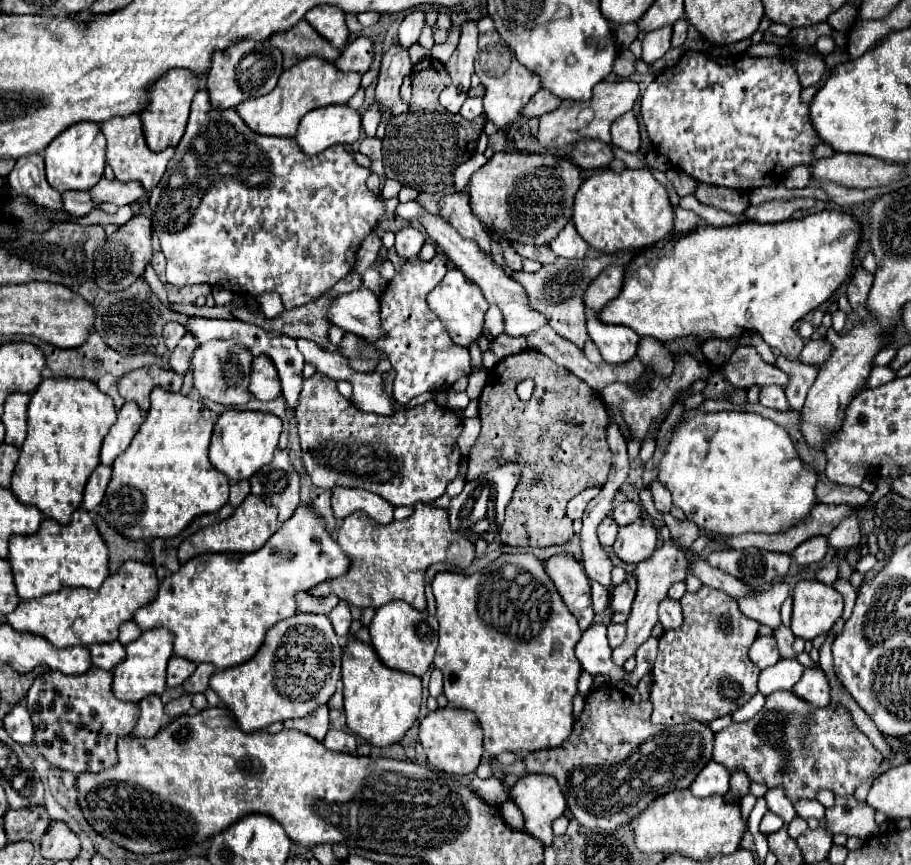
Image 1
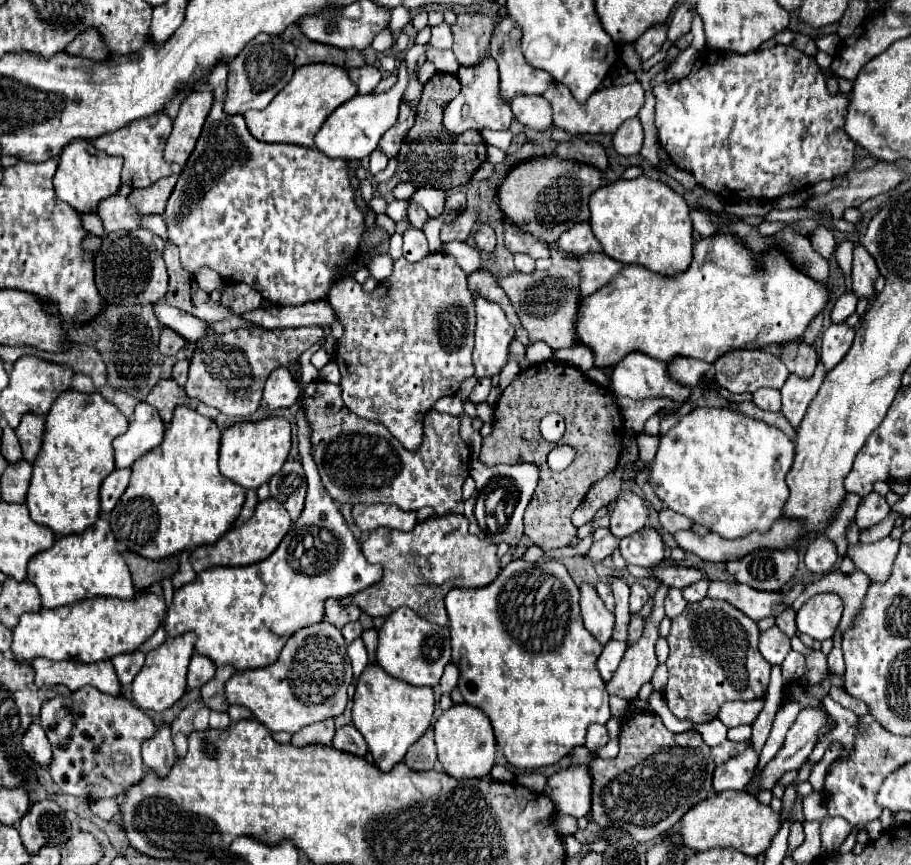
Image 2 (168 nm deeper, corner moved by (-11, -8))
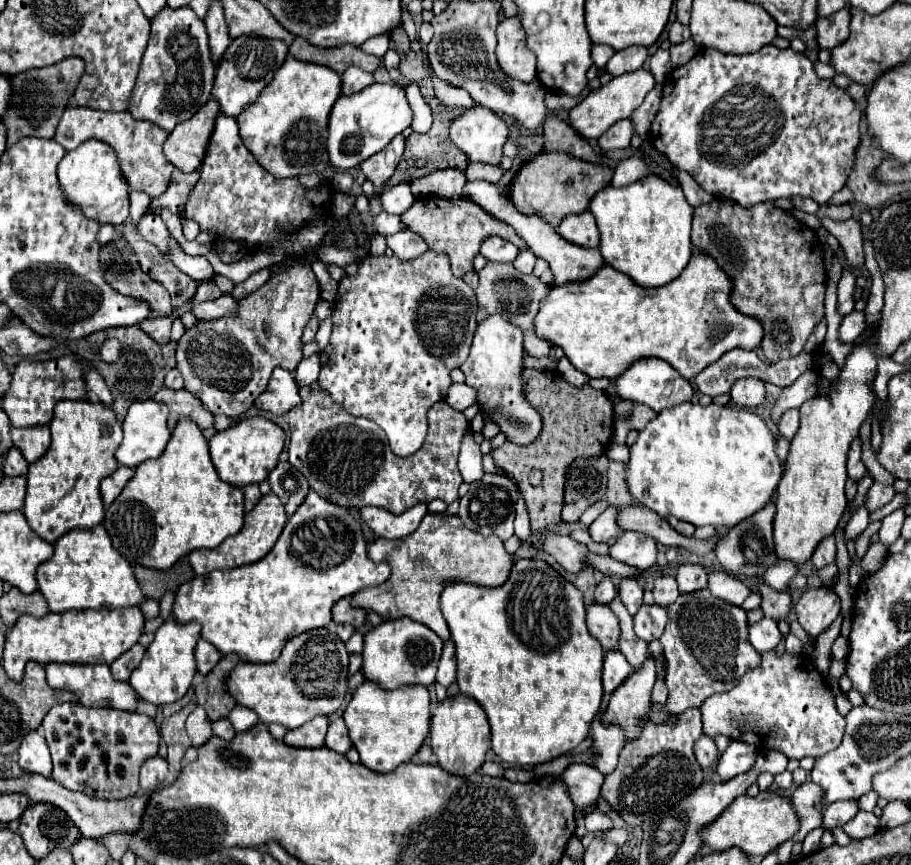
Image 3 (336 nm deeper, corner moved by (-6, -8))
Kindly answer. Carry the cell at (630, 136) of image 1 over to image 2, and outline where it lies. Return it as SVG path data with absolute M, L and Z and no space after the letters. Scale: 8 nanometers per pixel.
M631 118L619 126L619 130L613 136L613 146L623 156L639 154L643 146L643 126L639 118Z

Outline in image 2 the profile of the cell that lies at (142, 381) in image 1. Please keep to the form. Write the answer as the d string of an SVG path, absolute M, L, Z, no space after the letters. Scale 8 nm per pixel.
M167 378L167 380L159 380L155 390L151 390L151 394L147 394L147 404L155 406L161 420L167 424L167 422L171 422L173 408L179 404L189 406L189 398L187 398L185 390L179 388L179 384L173 378Z

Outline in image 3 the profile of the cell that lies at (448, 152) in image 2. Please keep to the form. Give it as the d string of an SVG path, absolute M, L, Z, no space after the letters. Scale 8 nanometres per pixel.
M425 77L421 79L418 84L422 96L426 99L426 102L428 102L432 110L433 124L426 134L412 134L412 136L406 140L406 150L404 150L402 162L398 164L394 176L388 180L386 188L394 186L394 184L400 184L400 182L410 182L410 180L414 180L414 178L418 178L418 176L426 176L426 174L436 172L436 170L444 170L444 168L466 170L466 166L468 166L466 154L462 154L462 150L458 150L458 146L454 146L454 142L450 142L450 136L448 136L450 121L452 121L455 116L460 115L463 108L459 107L452 110L445 110L435 97L434 85L431 78Z

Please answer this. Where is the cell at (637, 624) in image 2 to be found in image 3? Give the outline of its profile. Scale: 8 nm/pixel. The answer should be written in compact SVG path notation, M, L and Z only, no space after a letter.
M656 604L652 606L642 606L636 616L634 616L634 632L638 638L652 642L652 640L659 639L662 636L662 630L665 629L666 608L658 608Z

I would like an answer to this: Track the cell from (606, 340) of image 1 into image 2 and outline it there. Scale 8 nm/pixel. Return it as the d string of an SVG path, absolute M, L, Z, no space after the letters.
M631 352L621 362L615 364L611 374L611 388L619 396L641 398L673 398L685 402L689 398L689 388L679 386L667 378L667 364L659 362L643 352Z

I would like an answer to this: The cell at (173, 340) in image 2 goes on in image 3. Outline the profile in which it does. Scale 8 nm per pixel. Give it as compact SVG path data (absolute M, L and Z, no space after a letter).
M148 318L148 320L142 320L142 324L138 326L146 330L146 334L150 334L150 338L154 338L158 344L168 344L170 328L172 328L170 318Z

